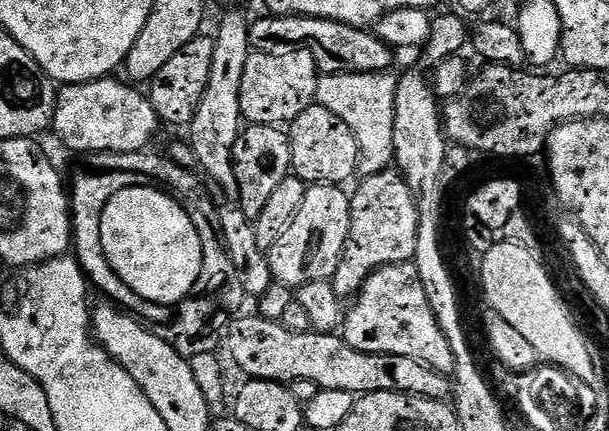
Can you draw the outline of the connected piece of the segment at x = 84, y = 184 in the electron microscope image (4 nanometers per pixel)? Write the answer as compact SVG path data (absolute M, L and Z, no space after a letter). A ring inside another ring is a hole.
M128 170L88 171L85 177L76 181L76 186L70 189L70 220L72 222L72 235L74 238L75 260L80 268L87 271L86 276L89 282L117 280L114 267L106 259L106 251L102 247L102 215L106 203L118 191L129 189L135 185L145 184L146 177L141 173L131 173ZM92 265L92 270L89 268Z

